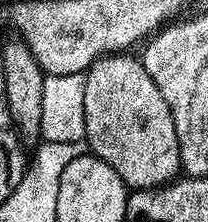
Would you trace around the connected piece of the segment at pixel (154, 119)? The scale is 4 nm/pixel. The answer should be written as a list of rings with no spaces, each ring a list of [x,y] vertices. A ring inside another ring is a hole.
[[[126,52],[108,53],[97,58],[85,74],[85,131],[86,142],[90,152],[99,157],[117,175],[123,184],[132,190],[158,189],[160,185],[176,180],[180,172],[179,144],[177,131],[173,127],[173,115],[169,111],[169,103],[157,91],[157,83],[149,79],[149,71],[145,71],[142,60],[138,56],[127,57]]]

